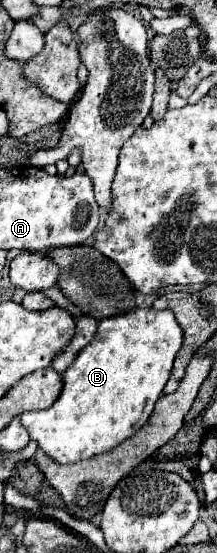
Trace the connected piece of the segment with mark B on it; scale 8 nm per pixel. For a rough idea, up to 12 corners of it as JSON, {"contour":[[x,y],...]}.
{"contour":[[171,311],[101,319],[45,411],[23,413],[59,463],[149,419],[183,331]]}

